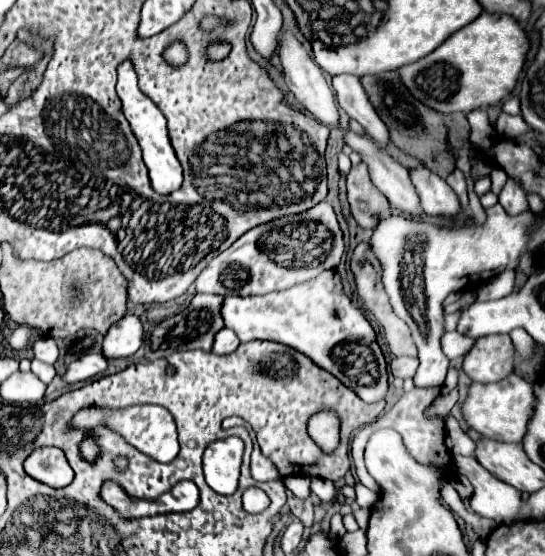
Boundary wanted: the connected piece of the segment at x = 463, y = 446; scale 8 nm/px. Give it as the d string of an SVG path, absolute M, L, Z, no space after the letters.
M452 414L449 415L446 422L445 442L451 455L473 456L476 448L475 442L460 427L458 421Z

